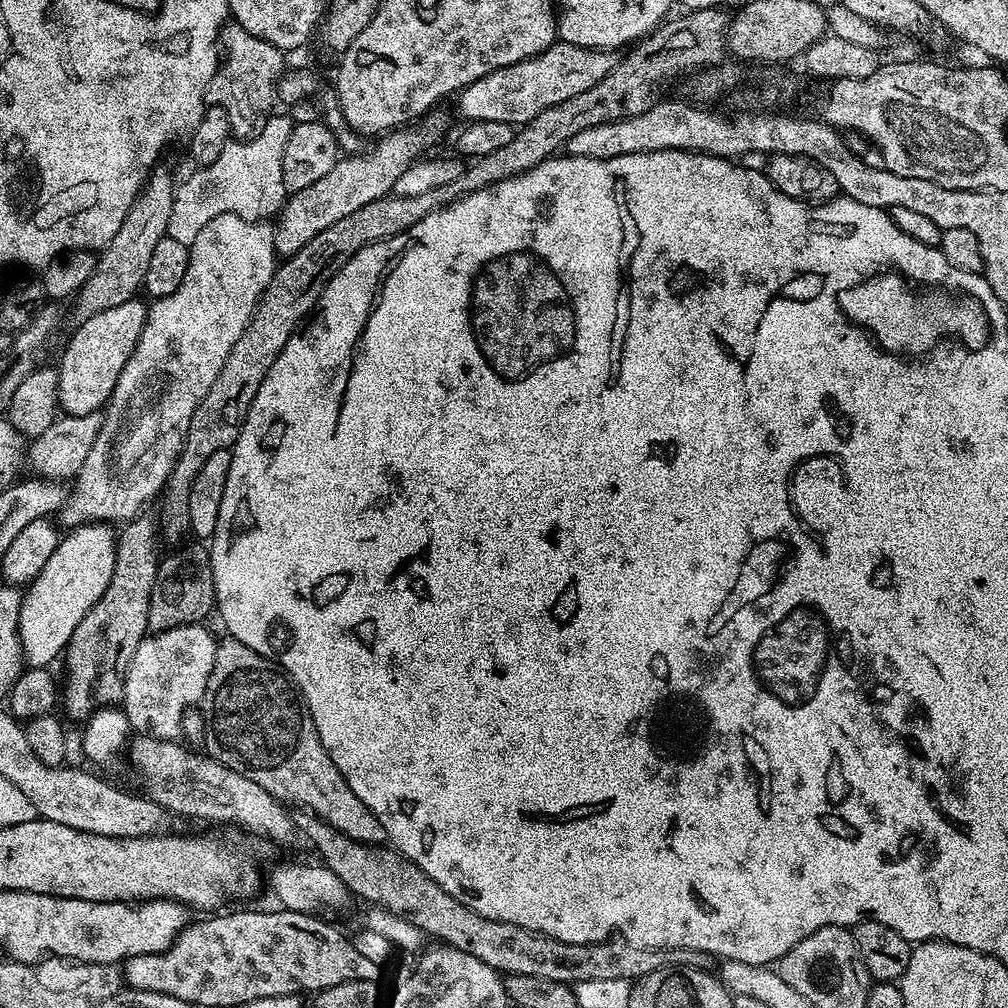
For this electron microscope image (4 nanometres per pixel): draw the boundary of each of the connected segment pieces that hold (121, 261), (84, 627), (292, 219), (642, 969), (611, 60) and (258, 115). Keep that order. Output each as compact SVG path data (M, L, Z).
M163 166L157 167L149 175L122 226L118 226L118 234L114 234L114 238L99 253L94 274L90 274L88 281L74 297L77 321L94 318L94 314L102 314L102 310L110 310L110 306L118 306L121 302L133 299L143 289L146 269L150 267L154 249L162 237L168 234L170 210L174 206L177 187L177 181L172 181L171 174Z
M148 514L135 516L119 529L110 586L90 606L86 618L78 622L78 630L74 630L62 656L62 664L68 667L68 677L62 680L62 708L72 720L87 721L99 708L111 708L123 701L124 676L134 658L134 650L149 635L150 594L162 559L160 540L161 529Z
M429 111L423 119L411 126L401 126L381 135L373 143L377 144L365 156L345 155L318 182L291 193L274 220L277 257L287 258L298 254L298 250L302 250L302 246L306 246L310 238L318 238L322 230L334 226L334 222L346 218L346 214L354 214L354 210L362 210L362 206L389 195L394 182L398 182L398 177L414 161L421 159L427 153L424 152L427 148L434 147L447 134L448 116L440 111Z
M300 810L294 816L297 829L316 847L319 863L323 864L347 886L353 897L369 900L369 905L384 908L396 916L414 922L429 937L437 936L441 945L457 948L466 954L474 954L486 966L495 968L508 976L533 976L540 981L549 980L559 984L575 986L578 982L602 982L618 978L635 982L654 970L663 968L711 969L714 958L702 950L689 948L651 948L634 946L619 938L600 940L597 944L575 944L550 938L541 932L526 930L510 922L498 922L482 918L470 906L462 906L458 898L446 894L434 878L430 878L414 862L388 846L369 850L363 844L356 844L338 830L331 828L307 810Z
M563 42L551 44L534 58L494 70L494 74L478 78L478 82L466 86L458 94L460 112L468 122L477 120L526 125L538 118L542 110L550 110L550 106L558 106L558 102L566 102L566 98L574 98L574 94L582 94L582 90L590 90L590 86L602 82L602 78L614 70L617 59L617 53L612 50L583 48Z
M228 22L221 29L219 47L223 56L214 78L208 83L206 100L209 105L217 104L226 110L235 139L249 140L262 134L266 122L274 115L272 107L278 104L276 81L286 71L286 56L270 42L250 34L235 22Z

